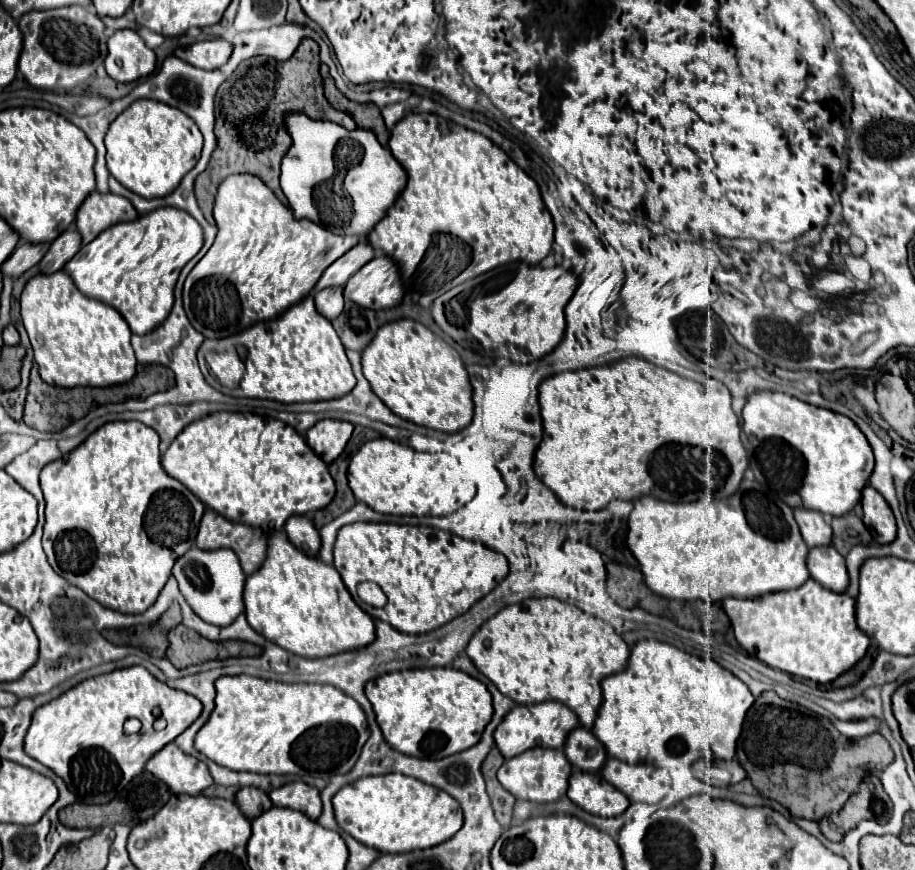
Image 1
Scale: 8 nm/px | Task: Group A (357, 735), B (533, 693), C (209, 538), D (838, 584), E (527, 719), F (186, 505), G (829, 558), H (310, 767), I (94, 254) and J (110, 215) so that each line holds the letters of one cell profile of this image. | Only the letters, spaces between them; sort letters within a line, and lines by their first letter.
A H
B
C
D G
E
F
I
J

